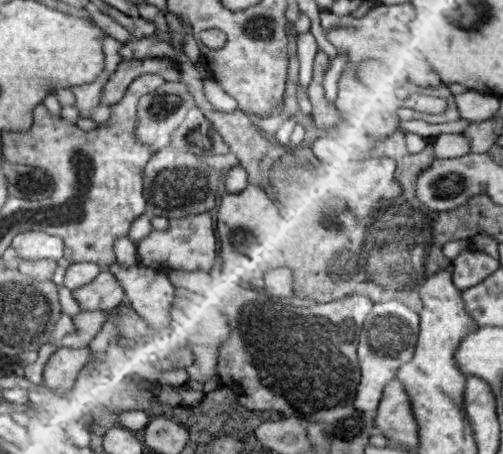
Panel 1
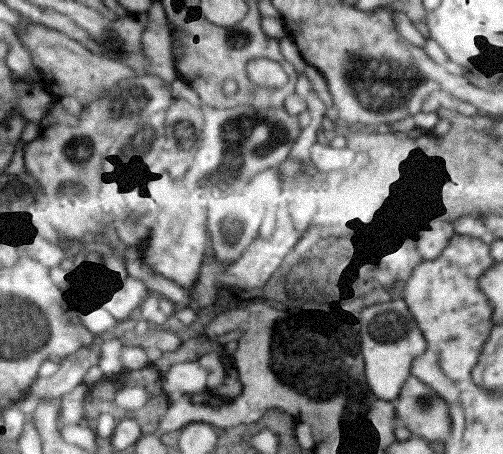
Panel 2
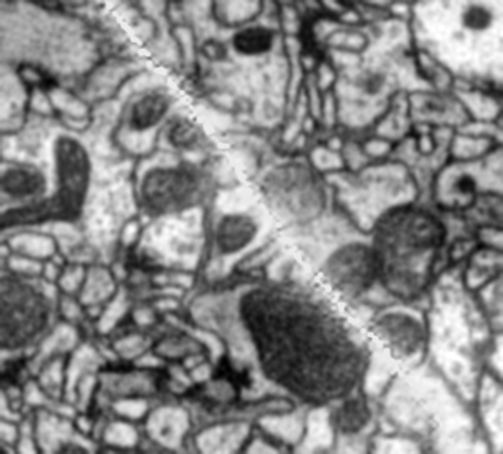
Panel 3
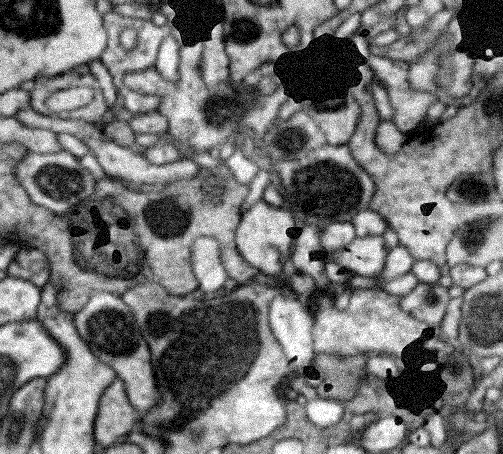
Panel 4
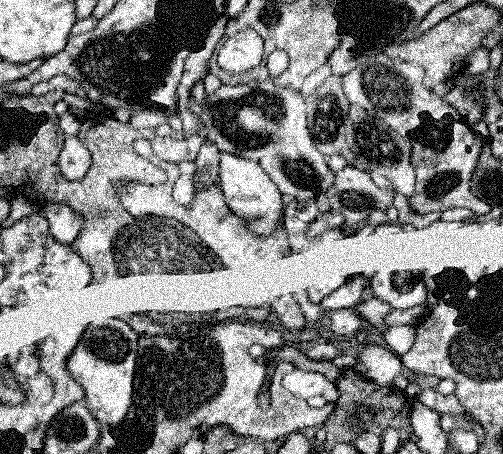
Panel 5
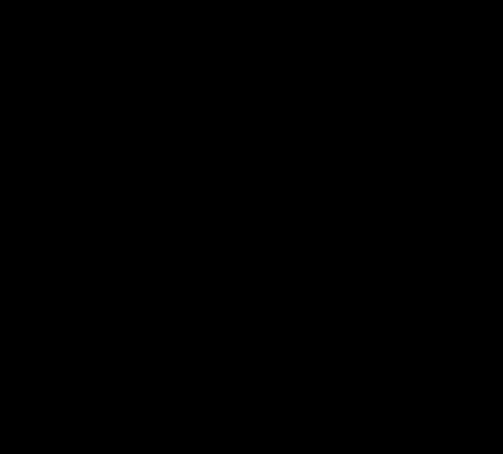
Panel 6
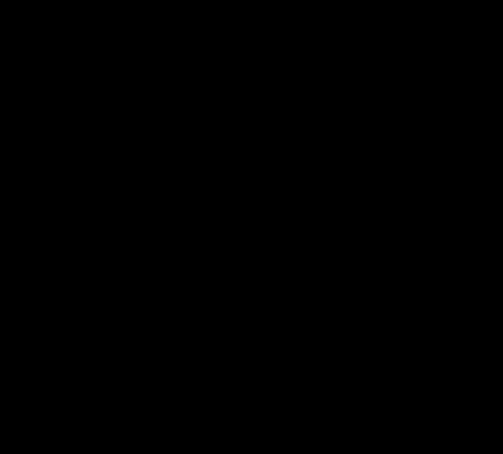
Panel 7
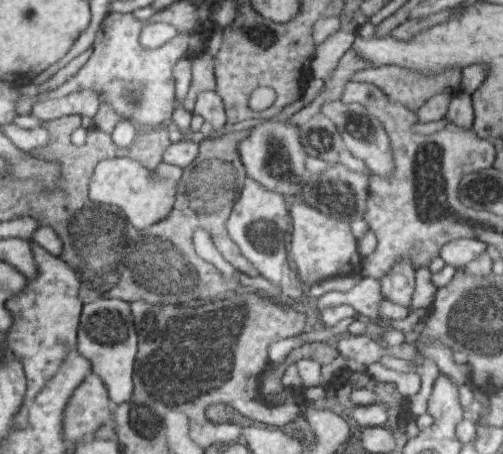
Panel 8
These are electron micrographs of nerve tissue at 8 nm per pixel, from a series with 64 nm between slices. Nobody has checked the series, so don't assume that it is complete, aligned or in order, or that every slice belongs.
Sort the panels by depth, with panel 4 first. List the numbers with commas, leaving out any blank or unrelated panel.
4, 1, 3, 8, 2, 5

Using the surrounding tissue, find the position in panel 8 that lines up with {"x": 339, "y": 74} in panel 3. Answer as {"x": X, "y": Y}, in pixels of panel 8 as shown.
{"x": 167, "y": 68}

